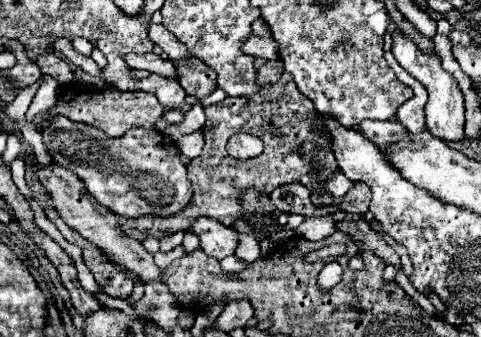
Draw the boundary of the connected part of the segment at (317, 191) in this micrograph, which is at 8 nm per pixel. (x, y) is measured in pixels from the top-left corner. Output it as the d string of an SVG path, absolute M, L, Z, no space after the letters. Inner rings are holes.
M269 60L261 70L257 70L259 82L263 90L251 98L225 98L217 104L205 108L205 146L201 156L193 158L187 164L187 174L191 180L193 196L187 204L185 212L177 216L141 216L141 220L123 220L121 228L125 234L133 234L137 240L143 240L145 234L159 238L165 232L187 230L197 216L209 216L219 220L225 226L231 226L235 218L243 214L241 194L249 188L259 194L271 194L275 188L291 182L301 182L311 192L311 202L315 208L331 204L335 198L325 192L327 180L331 180L339 164L333 154L333 138L325 130L323 116L313 108L311 100L305 100L297 86L293 84L293 76L281 68L281 60ZM249 132L259 136L265 144L261 156L251 160L235 160L225 154L225 144L231 134Z

